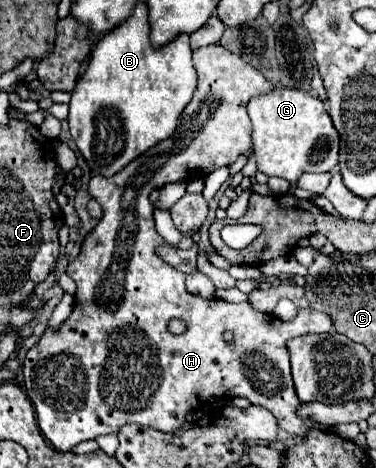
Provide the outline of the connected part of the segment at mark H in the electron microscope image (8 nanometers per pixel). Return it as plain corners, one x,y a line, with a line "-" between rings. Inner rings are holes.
221,44
197,48
193,52
193,62
199,82
193,102
179,118
175,134
137,156
111,178
91,172
89,194
101,204
103,218
95,226
93,254
79,254
75,262
67,266
67,274
77,284
75,306
69,318
59,328
47,328
39,342
25,356
25,392
35,406
43,436
61,452
71,450
83,440
95,440
103,434
117,434
119,428
131,422
155,428
159,432
177,432
185,426
185,416
189,412
213,398
225,396
241,396
251,404
271,410
279,426
295,436
305,436
309,428
329,430
313,420
299,420
295,414
301,402
291,380
287,340
309,332
335,334
333,320
323,312
299,310
295,320
283,322
273,314
255,310
249,302
231,304
219,298
207,300
203,296
189,294
185,288
185,274
171,268
155,254
155,248
165,242
153,226
153,204
149,200
151,190
163,188
167,182
189,182
203,178
221,166
231,166
239,154
249,154
251,120
247,116
247,102
273,90
273,84
267,82
259,70
249,66
239,56
227,52
-
173,318
187,322
187,330
183,334
169,332
167,324
-
225,332
233,334
231,342
225,342

